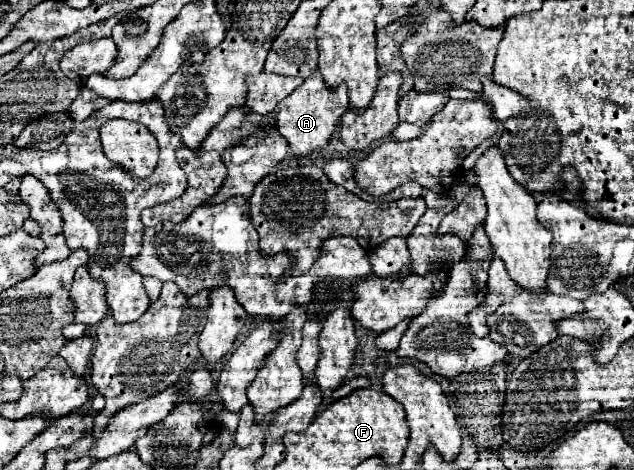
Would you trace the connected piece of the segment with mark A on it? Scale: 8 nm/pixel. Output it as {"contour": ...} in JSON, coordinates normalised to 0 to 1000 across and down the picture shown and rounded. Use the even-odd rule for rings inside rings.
{"contour":[[[497,153],[487,166],[481,166],[481,174],[462,200],[456,200],[450,213],[443,213],[437,221],[437,234],[434,234],[437,281],[453,298],[459,328],[465,336],[478,336],[491,323],[513,319],[528,281],[528,268],[535,264],[535,251],[547,234],[547,226],[550,226],[550,209],[547,209],[544,183],[519,191],[519,187],[513,187],[506,157]]]}

